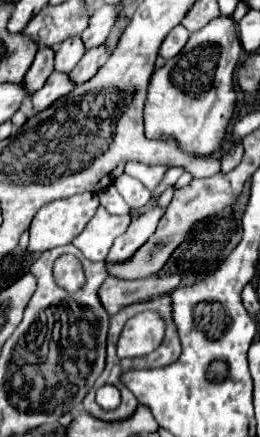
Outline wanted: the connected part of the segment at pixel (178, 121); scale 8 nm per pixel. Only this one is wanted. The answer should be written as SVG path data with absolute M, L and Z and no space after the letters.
M219 16L201 32L191 34L185 48L163 68L157 68L149 80L143 112L145 136L149 140L175 140L181 150L197 156L221 152L237 104L233 72L241 50L237 26L227 16Z

